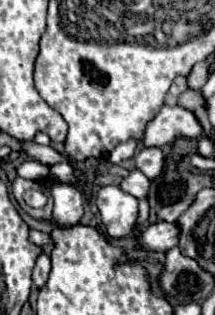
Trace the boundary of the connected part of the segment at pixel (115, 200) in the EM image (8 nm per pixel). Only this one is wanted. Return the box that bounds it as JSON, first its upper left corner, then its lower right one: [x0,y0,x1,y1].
[97,186,137,238]

